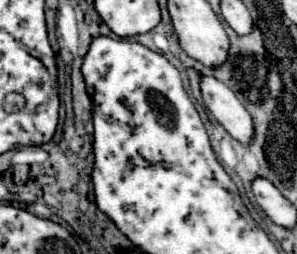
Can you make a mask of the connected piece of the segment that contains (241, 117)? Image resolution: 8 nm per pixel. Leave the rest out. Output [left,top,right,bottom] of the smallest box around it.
[201,76,253,144]

